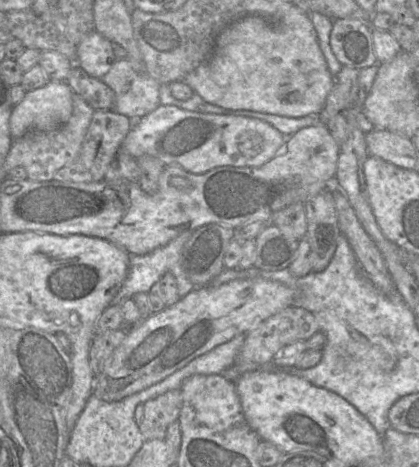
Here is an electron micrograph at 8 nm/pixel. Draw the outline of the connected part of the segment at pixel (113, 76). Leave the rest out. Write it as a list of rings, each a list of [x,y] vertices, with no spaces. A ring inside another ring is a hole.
[[[127,58],[117,59],[100,79],[115,93],[113,110],[119,114],[139,119],[161,105],[160,83],[136,71]]]

